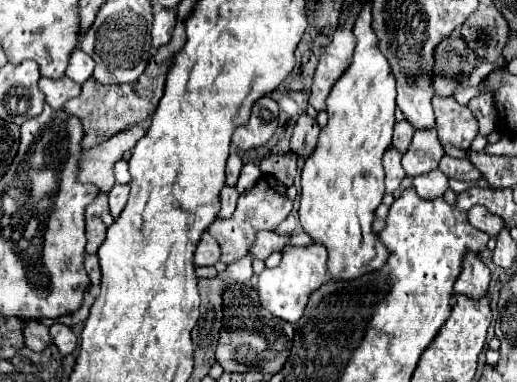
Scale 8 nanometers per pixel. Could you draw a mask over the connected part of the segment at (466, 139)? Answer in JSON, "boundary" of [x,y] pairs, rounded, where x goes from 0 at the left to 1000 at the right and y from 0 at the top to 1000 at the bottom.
{"boundary":[[[838,257],[845,309],[845,351],[857,382],[907,387],[923,356],[923,314],[903,277],[884,272],[880,257]]]}

